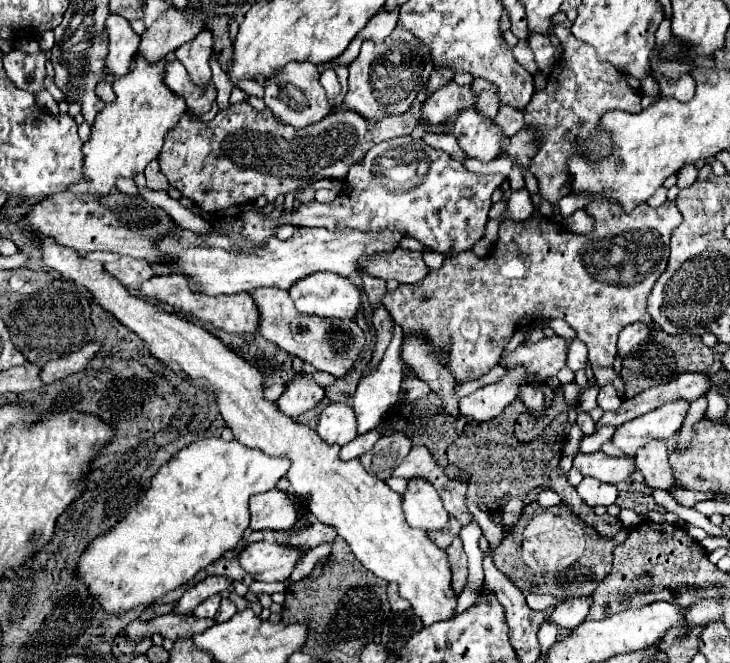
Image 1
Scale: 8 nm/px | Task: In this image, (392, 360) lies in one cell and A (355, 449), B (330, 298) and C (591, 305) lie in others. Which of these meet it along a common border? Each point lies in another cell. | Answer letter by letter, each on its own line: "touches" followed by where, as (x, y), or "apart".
A: touches (368, 431)
B: apart
C: touches (400, 326)

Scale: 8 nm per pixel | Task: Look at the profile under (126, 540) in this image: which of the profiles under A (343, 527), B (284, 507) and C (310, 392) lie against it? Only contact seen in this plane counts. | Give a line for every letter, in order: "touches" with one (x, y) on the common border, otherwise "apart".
A: touches (267, 453)
B: touches (250, 498)
C: apart

